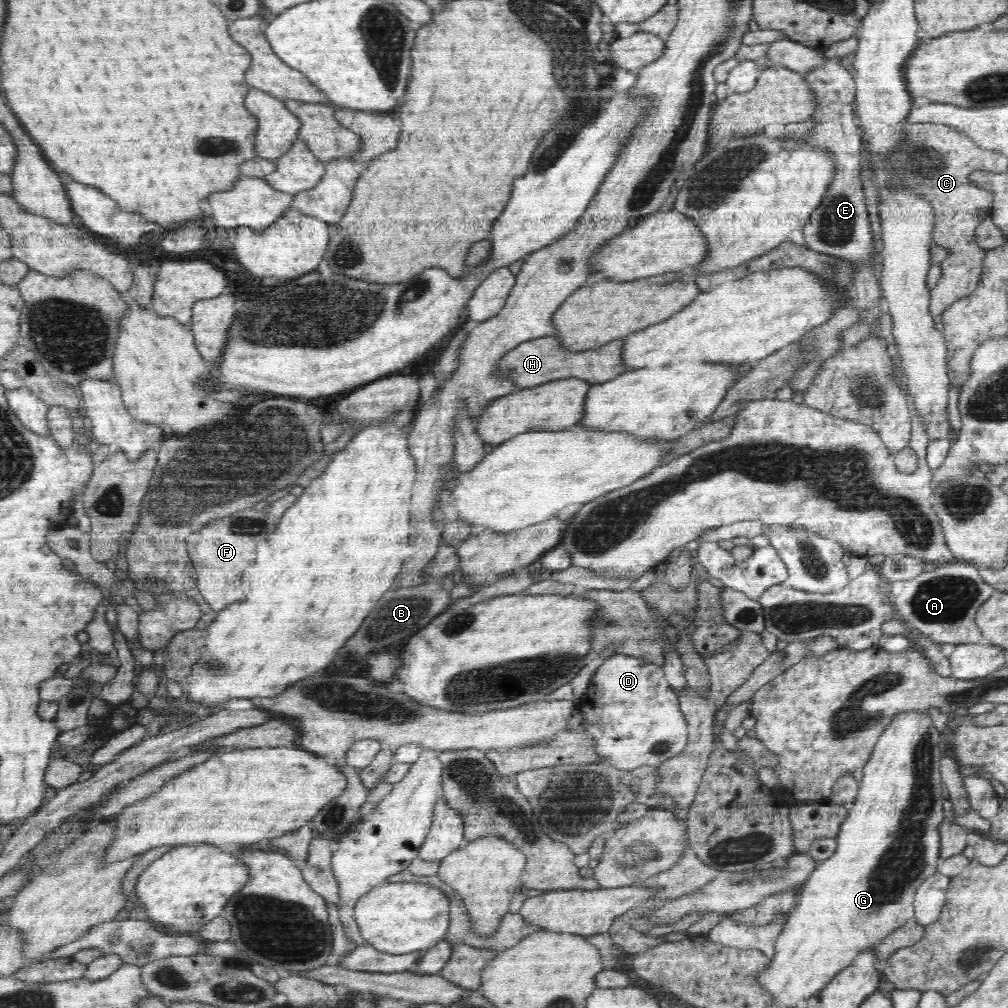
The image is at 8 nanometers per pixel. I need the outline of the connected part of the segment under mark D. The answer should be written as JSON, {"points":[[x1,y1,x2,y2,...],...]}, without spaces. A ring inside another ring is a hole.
{"points":[[624,654,612,655,596,669,588,690,573,710,566,731,587,732,594,740,594,751,614,768,623,771,641,766,660,766,678,756,689,742,688,722,680,711,676,692,665,678,663,665]]}

